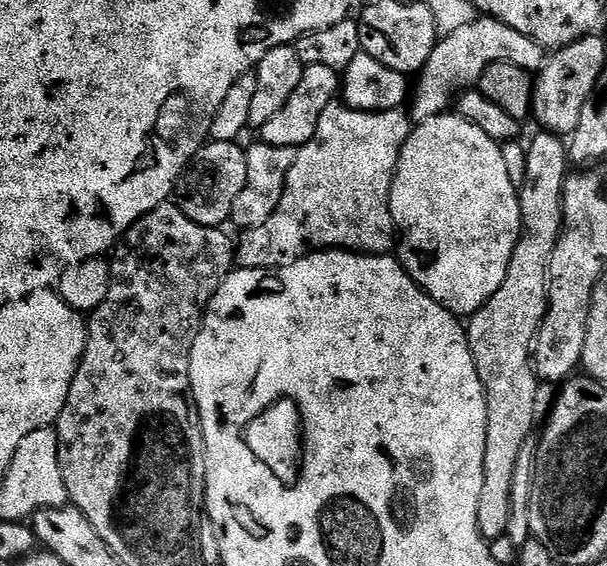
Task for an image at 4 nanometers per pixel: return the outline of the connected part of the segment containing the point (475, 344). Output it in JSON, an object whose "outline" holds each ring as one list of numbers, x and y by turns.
{"outline":[[538,132,525,147,527,171,524,182,518,191,520,200,520,216,522,217,522,234,518,238,516,248,512,252,512,260,508,264,508,276,504,276,504,284,490,299,469,315,468,333,474,363,478,369,480,380,486,389,488,404,488,428,486,429,486,447,484,448,484,492,480,492,480,508,478,509,478,527,482,537,487,540,505,538,508,528,508,516,512,512,512,472,516,472,516,456,520,456,520,448,531,441,534,430,534,409,538,406,538,386,540,379,534,373,532,351,538,329,546,315,548,301,548,275,552,252,556,248,558,238,562,235,562,189,568,177,568,146,559,135,549,132]]}

